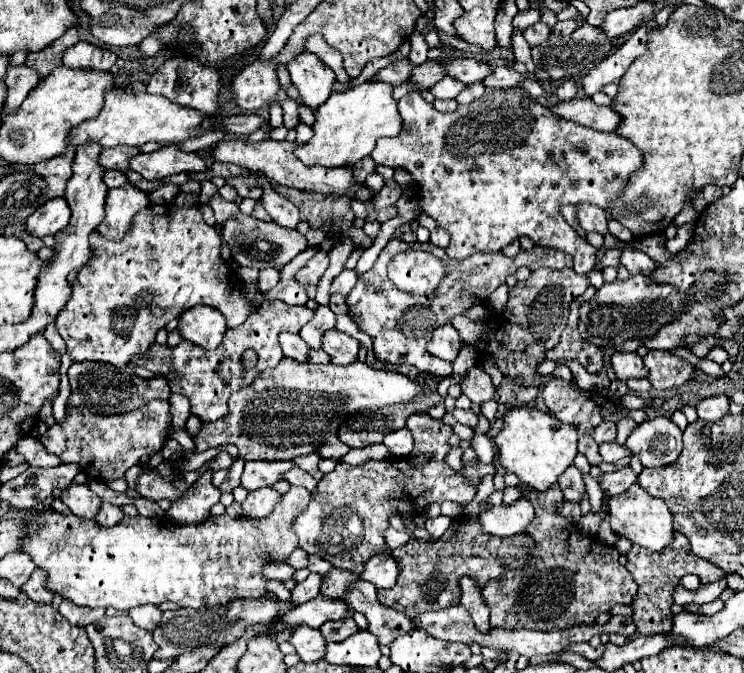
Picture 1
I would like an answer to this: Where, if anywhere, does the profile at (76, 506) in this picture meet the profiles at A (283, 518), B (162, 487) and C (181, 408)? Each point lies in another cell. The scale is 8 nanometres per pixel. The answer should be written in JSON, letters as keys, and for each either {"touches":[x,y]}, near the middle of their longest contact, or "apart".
{"A":{"touches":[80,516]},"B":"apart","C":"apart"}

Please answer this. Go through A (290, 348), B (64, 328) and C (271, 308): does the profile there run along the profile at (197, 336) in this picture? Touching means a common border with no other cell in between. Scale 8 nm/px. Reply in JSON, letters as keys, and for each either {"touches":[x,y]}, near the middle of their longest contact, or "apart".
{"A":"apart","B":{"touches":[209,306]},"C":{"touches":[204,347]}}

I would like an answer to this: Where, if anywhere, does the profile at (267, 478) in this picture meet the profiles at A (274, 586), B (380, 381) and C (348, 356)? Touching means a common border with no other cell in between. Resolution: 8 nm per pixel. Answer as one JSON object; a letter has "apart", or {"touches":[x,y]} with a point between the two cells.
{"A":"apart","B":{"touches":[269,460]},"C":"apart"}

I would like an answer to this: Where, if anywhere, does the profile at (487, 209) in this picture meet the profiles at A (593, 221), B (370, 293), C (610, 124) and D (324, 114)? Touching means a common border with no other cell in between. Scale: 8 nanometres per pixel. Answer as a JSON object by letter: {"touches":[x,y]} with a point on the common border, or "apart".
{"A":{"touches":[593,204]},"B":{"touches":[559,250]},"C":{"touches":[576,122]},"D":{"touches":[390,136]}}

